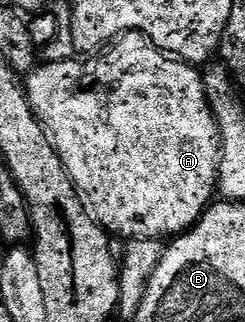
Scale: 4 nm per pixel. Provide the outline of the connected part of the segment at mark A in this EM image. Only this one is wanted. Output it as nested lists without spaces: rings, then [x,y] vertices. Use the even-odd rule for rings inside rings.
[[[138,33],[123,35],[106,52],[88,57],[86,60],[88,62],[51,62],[48,66],[36,65],[25,78],[27,99],[31,101],[31,107],[35,109],[35,114],[47,131],[51,145],[59,153],[59,159],[63,161],[63,167],[67,169],[71,183],[79,191],[84,206],[91,211],[92,218],[107,231],[108,235],[120,234],[119,238],[123,240],[174,239],[190,230],[202,218],[204,210],[212,205],[219,184],[219,163],[223,153],[223,143],[219,141],[219,126],[215,123],[215,114],[207,100],[202,73],[191,63],[168,56]]]

